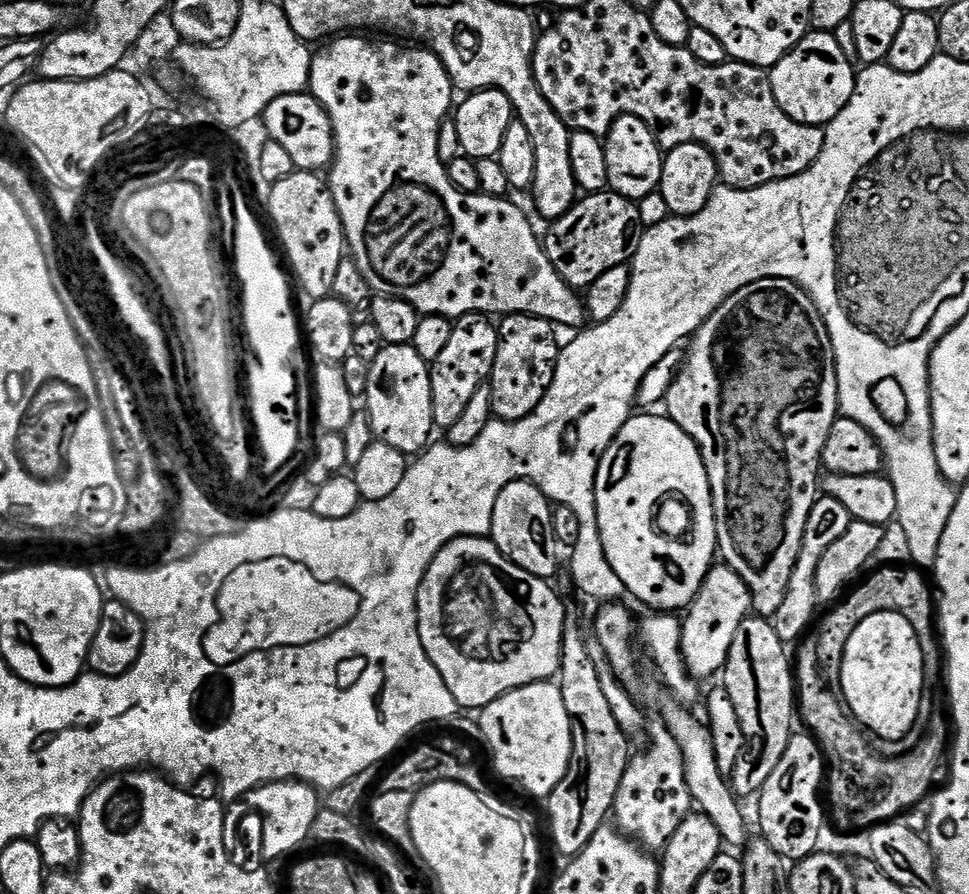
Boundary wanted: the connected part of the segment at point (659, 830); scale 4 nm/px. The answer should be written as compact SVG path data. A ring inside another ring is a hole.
M660 730L656 736L656 744L649 746L645 752L631 757L628 769L622 774L622 782L618 786L616 807L614 809L615 827L625 836L636 841L645 850L662 850L670 842L672 836L677 835L684 828L684 820L693 811L694 801L690 790L686 786L684 773L684 759L682 750L674 742L674 738L667 730Z

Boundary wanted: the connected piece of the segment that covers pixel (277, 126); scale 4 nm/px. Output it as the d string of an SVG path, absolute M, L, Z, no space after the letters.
M307 91L274 98L274 102L266 106L262 117L263 124L268 131L267 139L278 142L278 146L283 146L290 153L290 159L297 170L319 173L331 165L332 157L336 155L332 123L324 107Z

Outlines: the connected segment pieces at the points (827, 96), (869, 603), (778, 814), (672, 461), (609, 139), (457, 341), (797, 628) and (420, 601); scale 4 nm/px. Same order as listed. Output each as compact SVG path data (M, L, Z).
M809 31L770 69L774 98L794 122L827 126L855 94L857 69L836 38L831 32Z
M880 566L878 568L880 569L877 572L869 571L835 605L837 608L821 622L820 629L814 637L820 670L824 673L825 680L833 686L840 683L842 658L846 654L846 642L850 642L850 634L854 634L854 630L858 630L858 626L866 622L866 618L875 612L901 612L910 622L910 626L914 626L914 634L918 634L918 642L925 654L936 654L941 651L942 640L938 635L938 608L934 603L934 592L930 587L929 577L927 580L923 576L925 573L916 566Z
M793 734L786 754L774 766L774 774L760 788L760 828L764 839L785 862L806 859L821 847L820 835L826 824L826 808L822 803L822 785L826 780L826 761L816 737Z
M633 415L625 422L620 433L612 439L612 445L607 448L600 458L598 474L596 475L596 509L598 510L598 530L602 534L602 546L606 550L606 558L610 558L610 566L614 566L614 574L618 574L618 578L622 578L627 595L629 597L632 595L634 599L641 600L644 604L649 604L652 607L649 609L660 614L676 614L687 609L698 594L703 580L708 572L711 571L718 556L712 491L706 474L706 466L700 457L700 448L694 441L673 420L669 420L667 415Z
M620 116L612 124L607 136L603 137L606 154L608 188L622 198L638 202L646 194L657 191L662 182L662 166L665 153L656 141L654 129L637 116Z
M471 312L459 317L453 323L450 343L442 349L442 354L431 361L432 374L432 422L437 429L447 430L458 422L466 410L470 397L478 391L478 386L489 383L494 358L498 354L500 333L495 323L491 324L487 315Z
M821 495L816 501L814 510L810 510L810 518L806 518L806 534L802 534L802 550L798 554L798 560L794 564L793 574L790 575L789 585L786 588L786 596L782 599L774 623L778 638L786 646L791 645L791 640L799 641L804 631L808 628L808 623L812 620L812 615L816 612L818 597L816 595L816 575L818 574L818 562L822 562L822 554L846 534L846 530L853 522L851 514L833 496Z
M460 536L456 540L449 542L437 554L434 562L430 562L430 566L422 578L420 589L416 595L418 630L422 638L422 646L430 658L430 662L434 662L438 674L442 674L442 682L446 682L446 690L450 690L450 694L454 694L457 705L461 709L473 708L473 710L479 710L485 708L490 706L490 702L502 698L502 694L506 694L510 690L518 690L522 686L536 684L540 680L552 680L559 673L566 607L564 608L565 601L559 591L553 585L551 588L548 583L549 581L545 577L530 574L526 570L522 570L522 566L510 562L500 553L498 546L492 543L491 539L483 536Z

